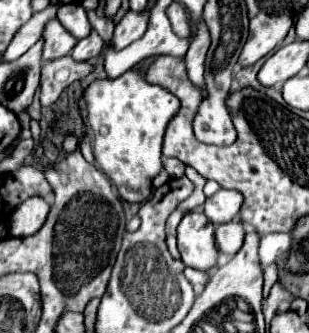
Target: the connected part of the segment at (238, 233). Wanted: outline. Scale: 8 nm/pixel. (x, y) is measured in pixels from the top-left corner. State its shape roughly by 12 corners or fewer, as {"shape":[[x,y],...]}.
{"shape":[[230,221],[216,227],[220,253],[234,255],[244,243],[244,225]]}

